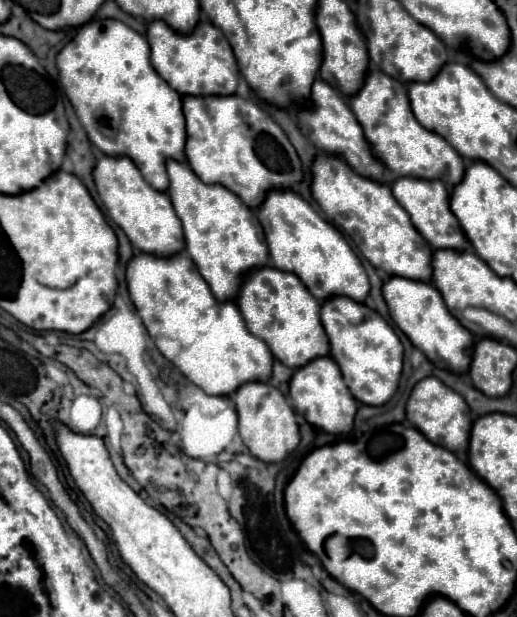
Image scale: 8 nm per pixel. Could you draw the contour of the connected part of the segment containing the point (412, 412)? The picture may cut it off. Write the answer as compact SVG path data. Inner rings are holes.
M430 376L430 378L420 380L412 388L412 394L406 402L406 420L414 428L422 430L422 434L426 434L426 438L430 438L430 442L434 442L450 452L466 452L472 414L464 402L464 398L458 392L454 392L452 388L448 388L442 380Z

